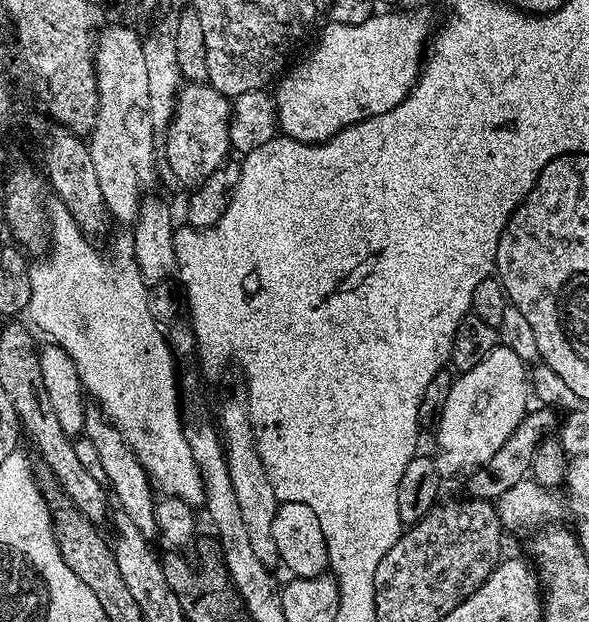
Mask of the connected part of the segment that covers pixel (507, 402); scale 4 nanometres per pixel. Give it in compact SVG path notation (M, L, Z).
M500 344L471 370L460 373L452 381L448 401L435 429L433 459L439 474L445 478L461 476L493 458L525 417L530 396L527 365L513 350Z

